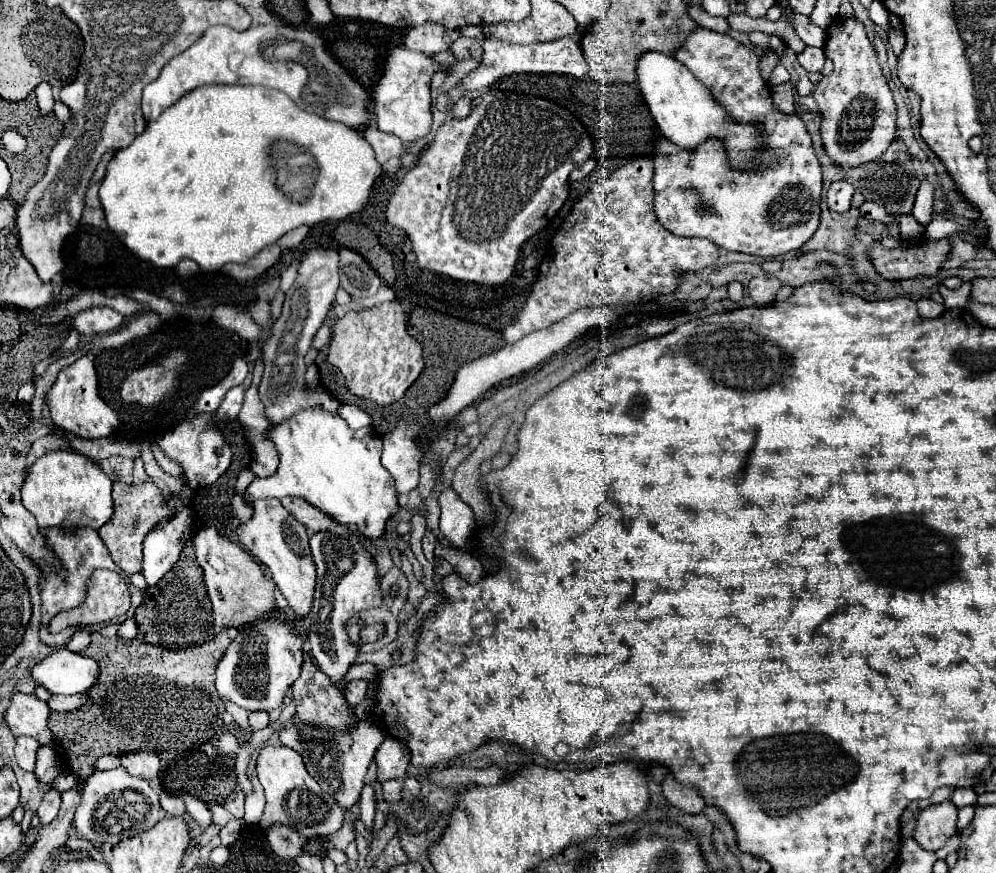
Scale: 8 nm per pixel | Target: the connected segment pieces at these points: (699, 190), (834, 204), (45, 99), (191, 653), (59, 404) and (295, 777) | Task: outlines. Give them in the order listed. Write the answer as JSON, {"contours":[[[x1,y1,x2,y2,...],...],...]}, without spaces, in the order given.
{"contours":[[[695,24,695,30,687,34,679,50,673,54,673,58,685,64,691,70,691,74,711,90,711,96,721,102,721,106,731,118,735,118,739,124,759,126,759,138,763,146,755,150,751,168,741,170,731,166,723,142,715,138,707,138,707,142,703,142,703,146,697,146,695,150,679,150,679,146,667,142,667,138,659,134,653,144,655,152,651,154,651,160,655,168,653,210,661,226,665,226,671,234,681,238,705,238,725,250,745,252,763,258,771,258,801,248,819,226,821,166,813,152,811,136,803,120,797,114,783,114,779,110,775,112,769,84,763,80,759,70,759,54,755,54,751,48,747,48,745,44,737,42,727,34,719,34,701,24]],[[835,182,831,184,829,192,827,192,827,204,829,210,833,212,847,212,851,206,851,196,853,196,853,186,847,182]],[[41,82,41,84,35,88,35,94,37,94,37,100,43,102,43,116,45,116,45,114,51,114,51,110,53,110,51,86,49,86,47,82]],[[219,632,215,634,213,640,203,642,199,646,191,646,187,650,167,650,161,646,159,650,143,650,143,658,151,662,151,670,147,670,147,674,159,674,159,678,171,678,171,682,179,682,179,686,195,686,195,690,203,690,207,698,217,698,215,666,223,656,223,652,227,650,229,642,231,642,231,636]],[[85,354,59,370,55,382,45,394,45,404,49,406,53,424,79,438,107,438,119,424,117,414,99,398,93,354]],[[265,746,257,756,255,770,267,798,267,806,259,826,271,826,275,822,281,822,295,828,303,838,327,836,341,828,343,808,339,808,337,802,329,794,325,794,319,784,307,774,299,752,287,746]]]}

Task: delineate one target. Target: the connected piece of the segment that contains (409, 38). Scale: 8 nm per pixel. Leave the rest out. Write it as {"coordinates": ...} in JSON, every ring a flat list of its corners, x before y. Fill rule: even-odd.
{"coordinates":[[427,22,423,26,415,26,405,34,405,46,409,50,435,56,439,52,449,50,449,46,459,38,457,30,445,30,443,26,437,26,433,22]]}

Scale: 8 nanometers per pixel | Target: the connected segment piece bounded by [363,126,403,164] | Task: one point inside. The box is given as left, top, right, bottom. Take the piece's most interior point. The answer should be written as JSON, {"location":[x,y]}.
{"location":[386,146]}

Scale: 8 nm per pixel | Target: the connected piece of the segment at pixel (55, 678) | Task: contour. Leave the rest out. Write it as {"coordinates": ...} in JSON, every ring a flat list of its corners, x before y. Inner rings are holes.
{"coordinates":[[67,648,49,654,47,658,43,658,43,662,35,664,29,672,31,678,51,694,85,692,89,686,95,684,99,676,99,668,95,660,69,652]]}

